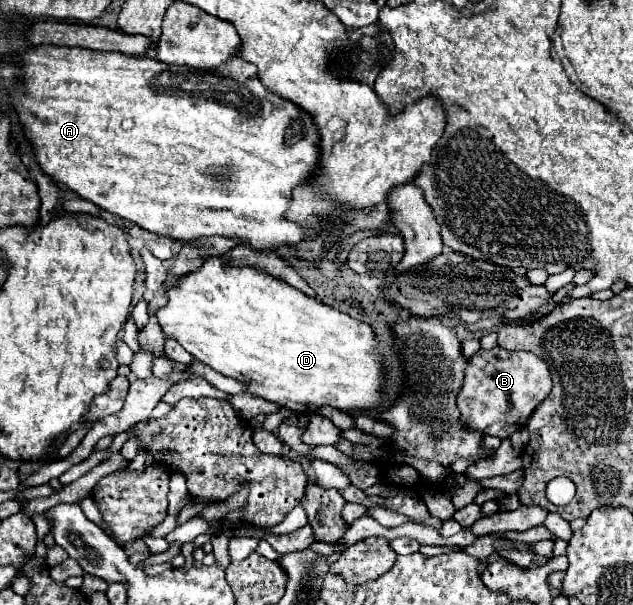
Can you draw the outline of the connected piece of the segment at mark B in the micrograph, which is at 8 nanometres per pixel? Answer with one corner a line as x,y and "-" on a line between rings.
496,346
492,350
478,350
470,358
464,386
458,396
458,408
466,428
508,438
528,422
536,406
550,394
550,390
552,378
544,360
532,352
508,352

